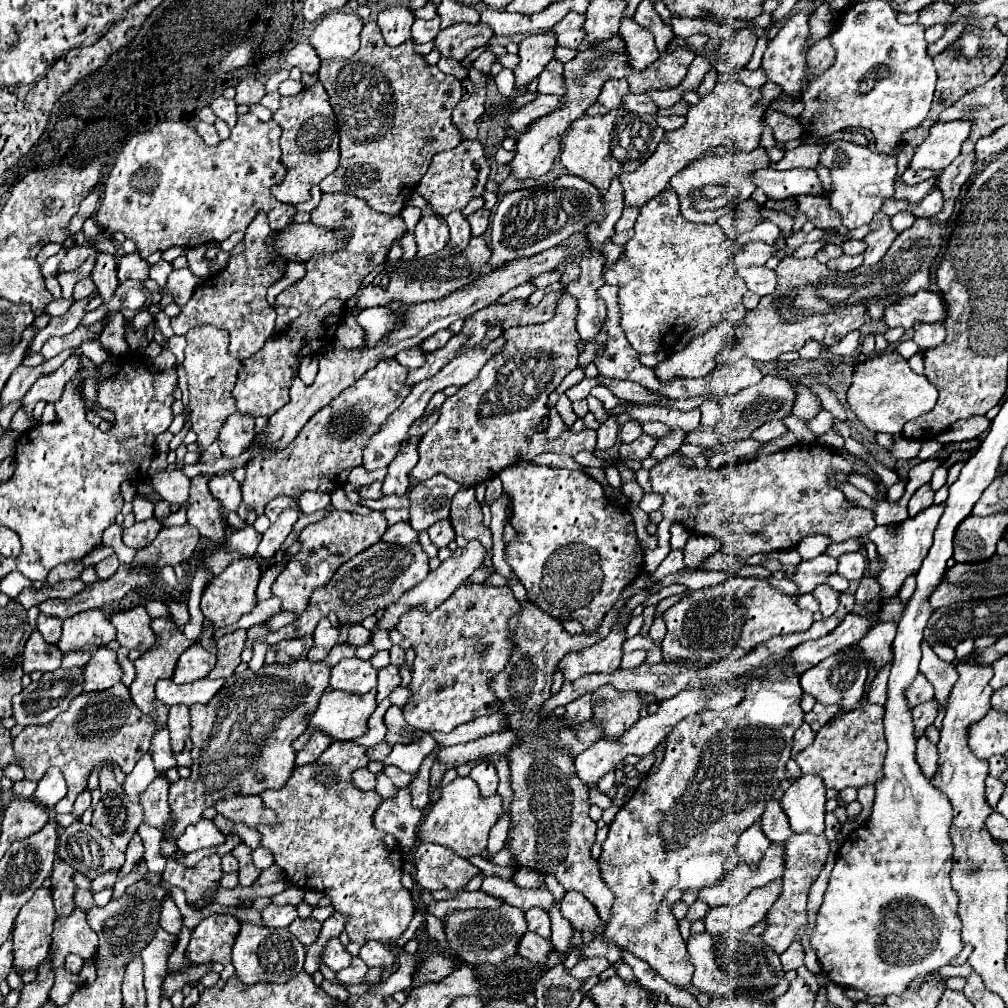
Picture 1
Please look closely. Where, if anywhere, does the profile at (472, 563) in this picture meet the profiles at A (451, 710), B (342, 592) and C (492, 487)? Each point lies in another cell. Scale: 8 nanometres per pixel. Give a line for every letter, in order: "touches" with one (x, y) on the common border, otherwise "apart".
A: touches (425, 606)
B: touches (409, 589)
C: apart

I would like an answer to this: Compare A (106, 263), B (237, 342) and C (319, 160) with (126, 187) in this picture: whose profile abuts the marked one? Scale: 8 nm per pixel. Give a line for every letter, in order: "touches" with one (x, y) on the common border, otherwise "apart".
A: apart
B: touches (255, 216)
C: touches (283, 167)

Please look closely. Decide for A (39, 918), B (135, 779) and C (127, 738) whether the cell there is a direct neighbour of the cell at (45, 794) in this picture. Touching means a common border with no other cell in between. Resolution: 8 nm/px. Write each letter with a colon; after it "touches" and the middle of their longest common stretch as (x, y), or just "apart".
A: apart
B: apart
C: touches (65, 781)

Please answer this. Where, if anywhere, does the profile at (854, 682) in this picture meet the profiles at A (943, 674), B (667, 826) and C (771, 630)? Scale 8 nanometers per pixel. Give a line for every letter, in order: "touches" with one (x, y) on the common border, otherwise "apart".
A: apart
B: touches (799, 684)
C: apart

